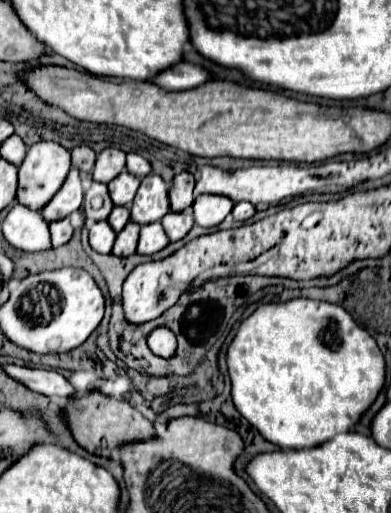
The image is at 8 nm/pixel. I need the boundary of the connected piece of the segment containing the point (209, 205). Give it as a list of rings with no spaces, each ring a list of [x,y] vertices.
[[[203,194],[193,204],[195,222],[203,228],[219,226],[231,210],[233,202],[227,196],[215,196],[215,194]]]

